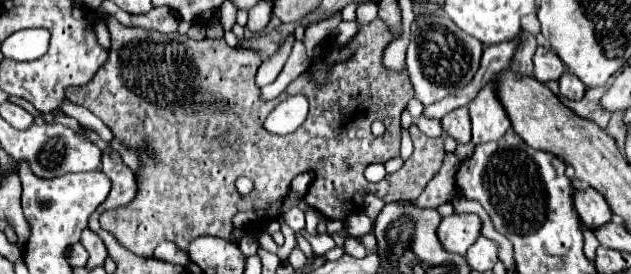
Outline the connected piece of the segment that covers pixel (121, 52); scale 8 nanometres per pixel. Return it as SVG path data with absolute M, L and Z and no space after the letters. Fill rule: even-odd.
M104 16L104 20L110 32L108 60L88 84L78 88L68 88L66 98L74 104L88 108L112 130L116 138L140 150L140 158L144 166L138 176L138 194L134 202L116 210L106 210L100 216L100 226L108 230L124 248L128 248L138 256L152 258L154 248L166 240L174 242L182 252L188 252L188 244L198 236L216 236L230 242L232 230L234 230L232 218L234 214L246 212L246 210L260 212L262 220L254 228L262 226L266 220L272 220L278 216L280 206L290 190L292 178L308 170L314 170L314 179L305 195L306 202L330 220L346 220L348 216L356 214L356 210L362 210L364 206L362 200L370 192L380 196L384 202L416 200L442 166L442 160L444 160L442 138L428 138L413 124L408 131L414 151L412 158L404 162L402 170L386 176L378 184L370 184L364 178L364 168L368 164L386 162L400 154L400 130L402 130L400 114L406 108L408 100L414 96L412 84L408 80L408 72L404 74L392 72L382 64L384 50L394 40L394 36L392 32L388 32L388 26L380 18L364 26L348 42L348 46L332 50L326 42L322 60L328 68L328 84L324 88L318 88L304 72L300 78L290 82L286 92L278 96L274 102L260 100L260 92L254 84L254 76L262 60L254 50L234 50L226 44L224 38L220 40L204 38L196 42L196 40L190 40L188 36L180 36L178 32L160 34L144 28L128 28L112 20L112 16ZM294 94L304 94L310 100L310 112L306 122L288 136L268 134L262 126L266 116L274 110L278 102ZM218 104L224 104L222 108L226 108L226 112L222 112L222 108L212 108L214 114L210 116L204 114L206 106L218 106ZM374 120L382 120L386 124L386 134L382 138L376 138L370 130L370 124ZM156 124L160 124L164 130L158 140L154 138ZM142 146L148 146L146 152L152 152L152 154L142 152ZM238 176L248 176L254 180L254 190L246 198L240 196L236 190Z

